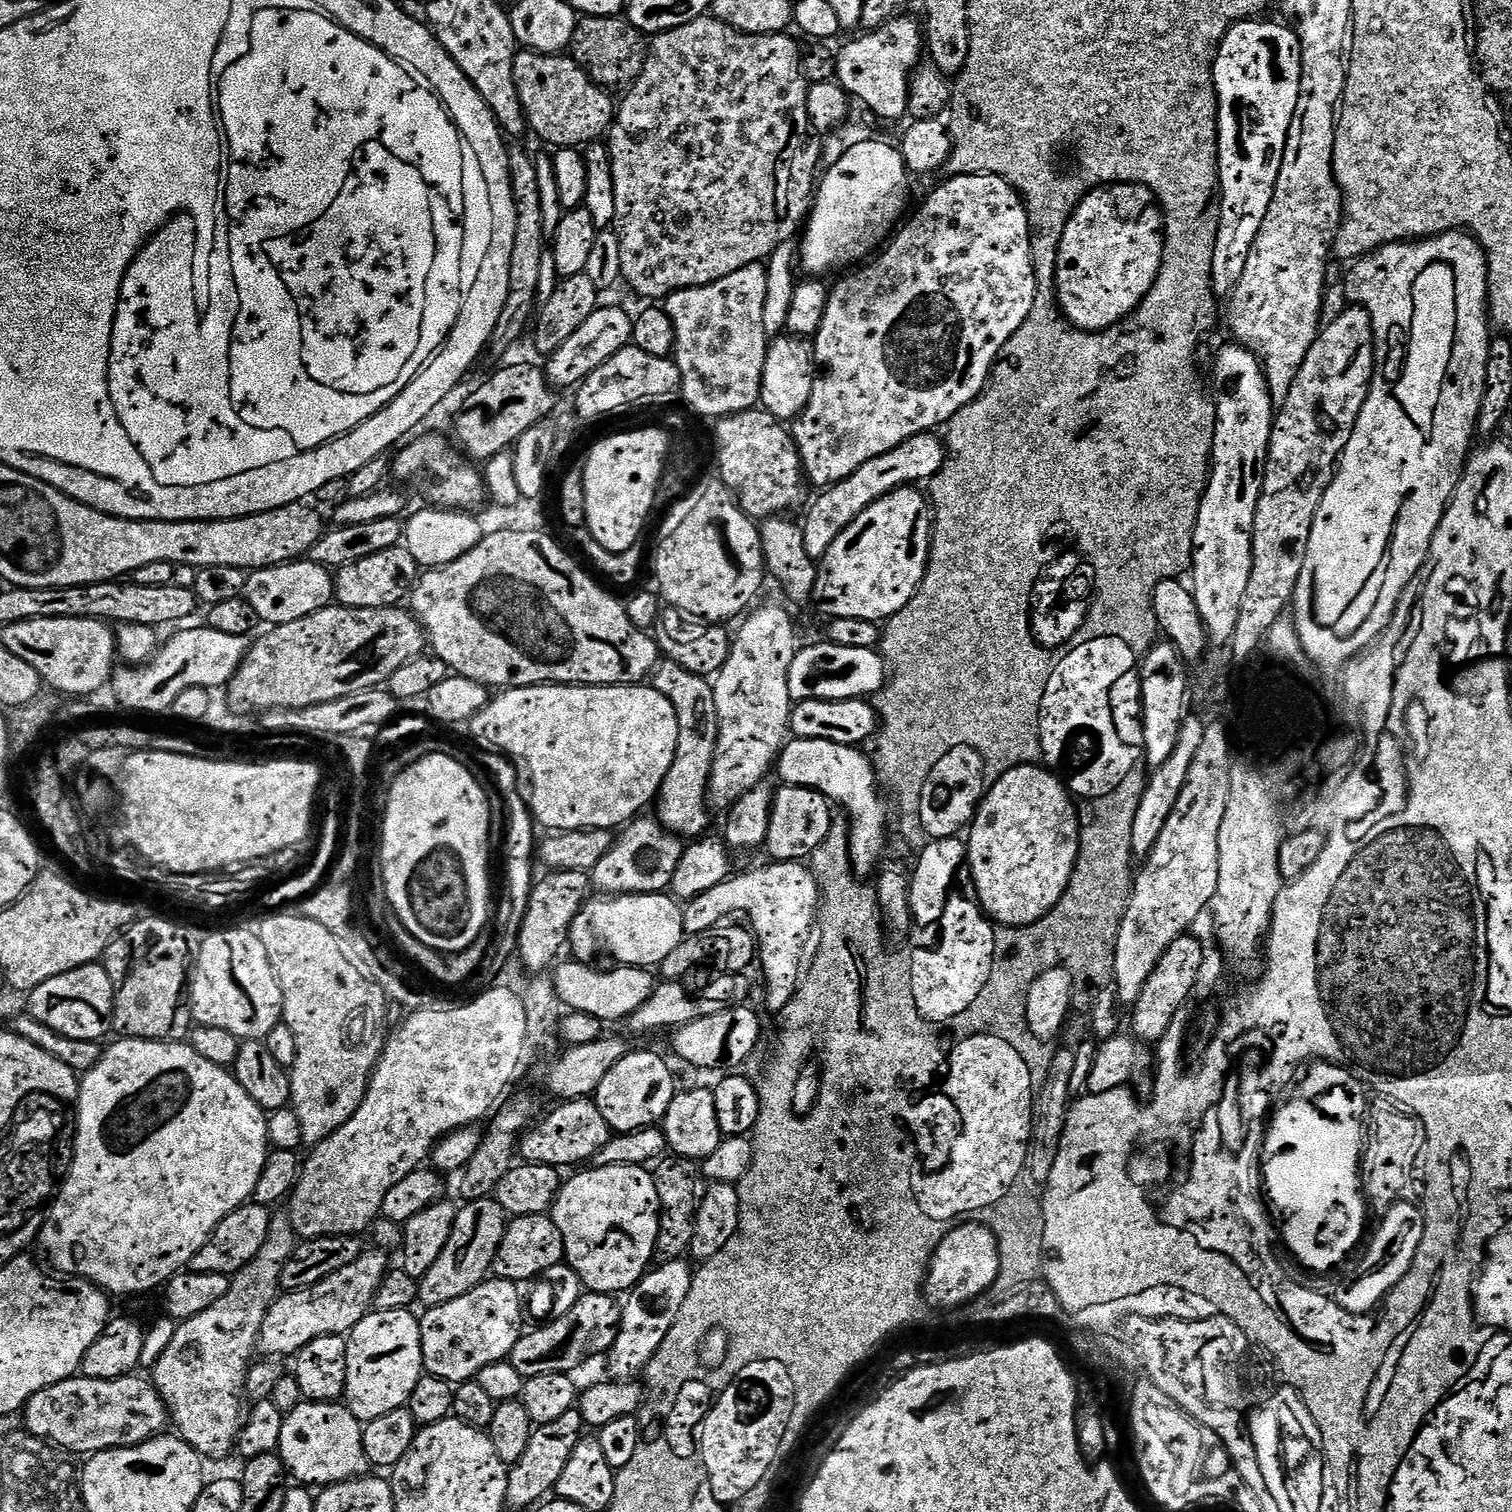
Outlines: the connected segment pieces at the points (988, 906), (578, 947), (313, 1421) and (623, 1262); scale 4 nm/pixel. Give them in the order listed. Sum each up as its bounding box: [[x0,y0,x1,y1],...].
[[966,765,1080,926],[570,892,686,969],[278,1402,370,1485],[550,1164,660,1296]]

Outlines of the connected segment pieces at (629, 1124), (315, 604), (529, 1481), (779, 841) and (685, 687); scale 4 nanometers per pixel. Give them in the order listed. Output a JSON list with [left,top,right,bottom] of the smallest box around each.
[[594,1051,678,1133],[243,558,334,625],[506,1410,585,1509],[766,786,834,862],[650,658,718,838]]

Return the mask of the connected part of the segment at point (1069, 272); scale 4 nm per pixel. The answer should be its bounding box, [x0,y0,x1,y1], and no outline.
[1056,184,1164,332]

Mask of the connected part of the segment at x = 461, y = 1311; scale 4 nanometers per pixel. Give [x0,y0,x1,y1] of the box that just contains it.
[419,1278,526,1386]

